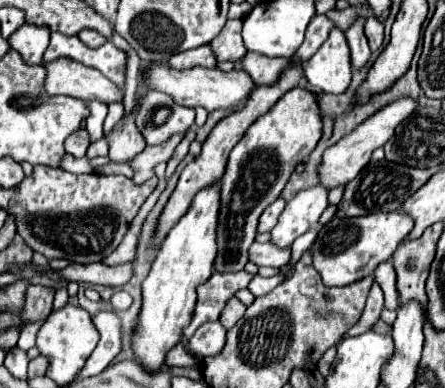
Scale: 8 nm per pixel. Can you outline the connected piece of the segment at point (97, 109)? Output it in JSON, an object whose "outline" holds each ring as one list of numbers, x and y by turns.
{"outline":[[93,101,89,103,89,109,91,109,91,115,85,123,85,129,89,133,89,143,95,143,103,137,103,121,105,121,105,115,107,115,107,105,101,105,101,101]]}

